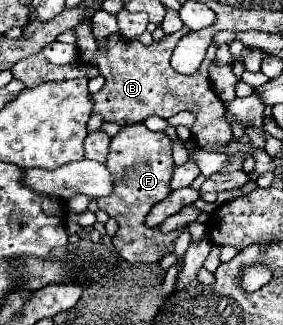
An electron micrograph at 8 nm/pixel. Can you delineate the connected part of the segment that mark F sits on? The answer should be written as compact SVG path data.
M145 124L123 126L121 132L111 138L111 148L105 166L113 178L113 190L109 196L99 198L97 204L119 224L119 230L113 234L113 246L117 248L119 256L129 264L159 262L165 254L173 252L173 242L181 232L181 228L177 228L165 234L159 230L159 226L145 226L145 216L149 214L149 210L171 194L169 182L175 168L171 156L171 140L165 132L151 132Z

